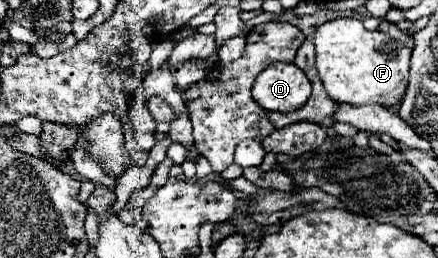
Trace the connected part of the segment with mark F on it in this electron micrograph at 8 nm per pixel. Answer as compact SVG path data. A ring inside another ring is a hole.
M334 19L320 25L314 35L314 45L316 45L316 67L332 101L348 105L378 103L388 109L394 109L396 105L402 103L410 81L412 47L398 43L396 39L384 35L382 31L366 31L360 19Z

